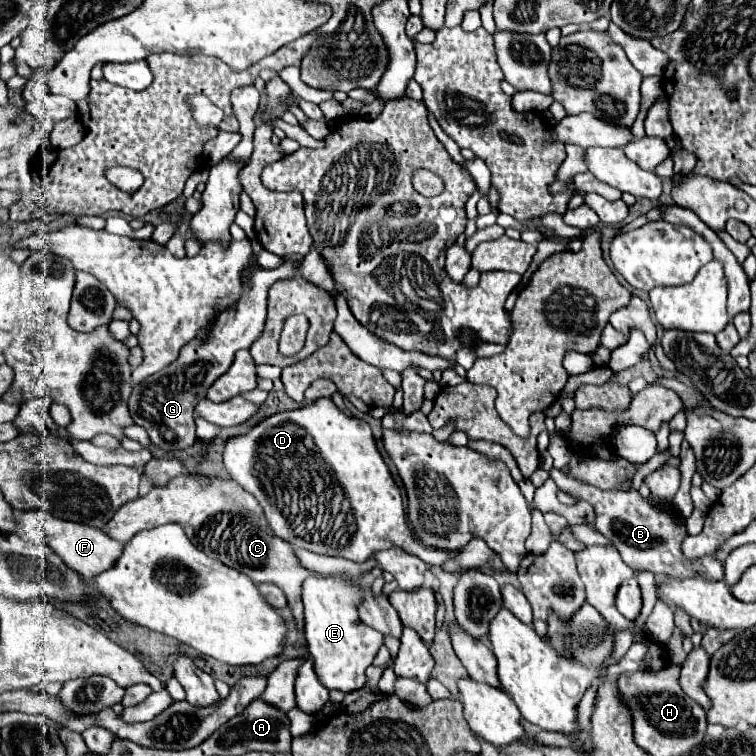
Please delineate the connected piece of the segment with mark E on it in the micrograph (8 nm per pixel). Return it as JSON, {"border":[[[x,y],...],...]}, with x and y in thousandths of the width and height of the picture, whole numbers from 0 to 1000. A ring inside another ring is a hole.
{"border":[[[418,761],[399,771],[399,798],[405,821],[407,864],[415,874],[418,893],[434,911],[471,914],[484,903],[484,882],[492,880],[508,843],[476,821],[476,769],[463,761]]]}

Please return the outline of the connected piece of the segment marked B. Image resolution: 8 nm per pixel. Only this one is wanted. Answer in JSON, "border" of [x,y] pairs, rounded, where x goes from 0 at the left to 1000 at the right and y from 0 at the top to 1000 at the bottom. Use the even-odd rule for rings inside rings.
{"border":[[[733,618],[728,623],[728,631],[735,636],[738,647],[786,671],[786,679],[788,679],[786,697],[820,726],[823,739],[836,753],[862,755],[865,761],[884,758],[889,763],[915,763],[915,758],[931,758],[931,763],[942,763],[944,769],[958,763],[955,745],[947,737],[929,737],[929,739],[910,742],[910,737],[902,731],[902,716],[910,710],[910,702],[905,692],[897,692],[899,684],[892,673],[862,668],[854,660],[849,660],[844,649],[794,652],[794,647],[783,647],[783,642],[767,642],[765,636],[746,631],[746,626]]]}

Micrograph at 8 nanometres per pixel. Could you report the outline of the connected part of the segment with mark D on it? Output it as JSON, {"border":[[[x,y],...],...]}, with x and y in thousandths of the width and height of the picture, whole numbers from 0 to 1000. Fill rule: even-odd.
{"border":[[[434,525],[418,528],[415,533],[386,544],[362,546],[331,565],[323,575],[304,578],[296,589],[294,610],[304,631],[341,660],[357,700],[386,724],[407,726],[423,734],[458,737],[474,745],[484,742],[495,729],[516,724],[532,724],[540,731],[553,734],[566,747],[585,747],[608,731],[574,731],[545,713],[532,671],[532,655],[497,594],[489,562],[481,554],[458,549]]]}

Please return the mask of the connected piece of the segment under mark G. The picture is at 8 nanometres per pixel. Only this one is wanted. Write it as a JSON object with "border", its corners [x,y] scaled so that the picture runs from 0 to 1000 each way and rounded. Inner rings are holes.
{"border":[[[331,316],[331,321],[333,321],[333,343],[323,351],[323,356],[317,361],[320,388],[317,388],[317,396],[312,398],[312,406],[302,406],[291,414],[280,440],[275,443],[275,451],[257,451],[254,448],[241,462],[241,467],[233,478],[228,478],[212,493],[204,493],[190,507],[177,512],[177,520],[169,530],[175,554],[180,562],[193,565],[201,589],[206,589],[209,594],[235,597],[235,594],[251,591],[259,583],[257,538],[259,538],[262,522],[272,525],[275,512],[304,488],[304,483],[310,478],[310,467],[315,462],[331,462],[331,456],[349,438],[352,388],[354,388],[360,372],[386,369],[384,351],[362,356],[362,358],[344,353],[339,345],[339,316]]]}

